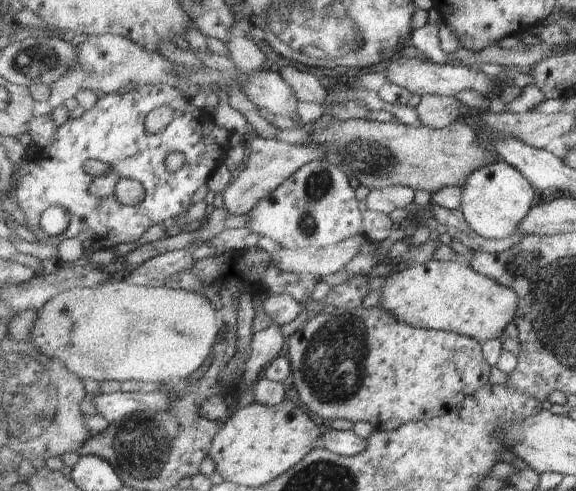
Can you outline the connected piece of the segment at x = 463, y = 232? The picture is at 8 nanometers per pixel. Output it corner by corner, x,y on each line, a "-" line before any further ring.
434,202
420,208
427,208
432,218
436,219
438,223
446,226
447,232
450,234
451,238
459,240
472,251
486,251
489,253
504,252
506,249
509,249
512,245
517,245
528,236
522,233
516,233
503,239
489,239
478,234
470,224
468,224
461,209
450,210

